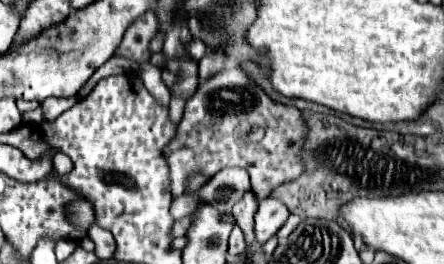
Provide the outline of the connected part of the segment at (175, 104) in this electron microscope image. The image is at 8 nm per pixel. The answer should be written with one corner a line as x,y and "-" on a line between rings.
172,98
170,100
170,120
174,124
178,124
182,120
182,114
184,114
184,100
182,98

